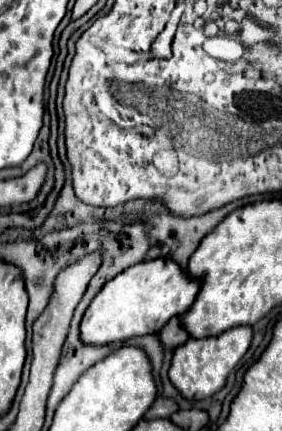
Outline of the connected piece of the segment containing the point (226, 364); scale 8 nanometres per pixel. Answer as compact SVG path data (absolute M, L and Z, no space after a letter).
M237 326L231 328L219 336L209 338L189 338L183 346L177 346L173 352L173 362L169 368L169 378L175 384L175 388L189 400L203 400L219 392L233 366L245 356L253 340L253 330L249 326Z

